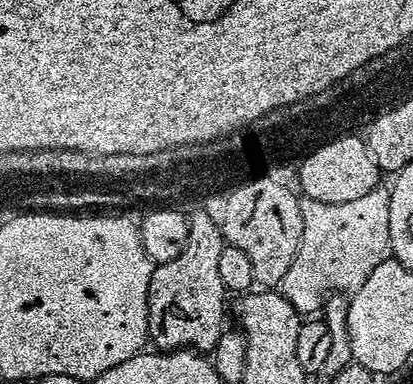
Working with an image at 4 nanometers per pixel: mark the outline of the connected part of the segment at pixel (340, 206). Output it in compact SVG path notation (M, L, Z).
M376 186L361 198L353 198L353 202L302 201L301 242L293 266L289 266L289 274L285 274L281 285L283 297L299 313L310 313L307 311L311 308L311 292L350 294L362 286L382 260L388 259L390 201L391 193L383 186Z

